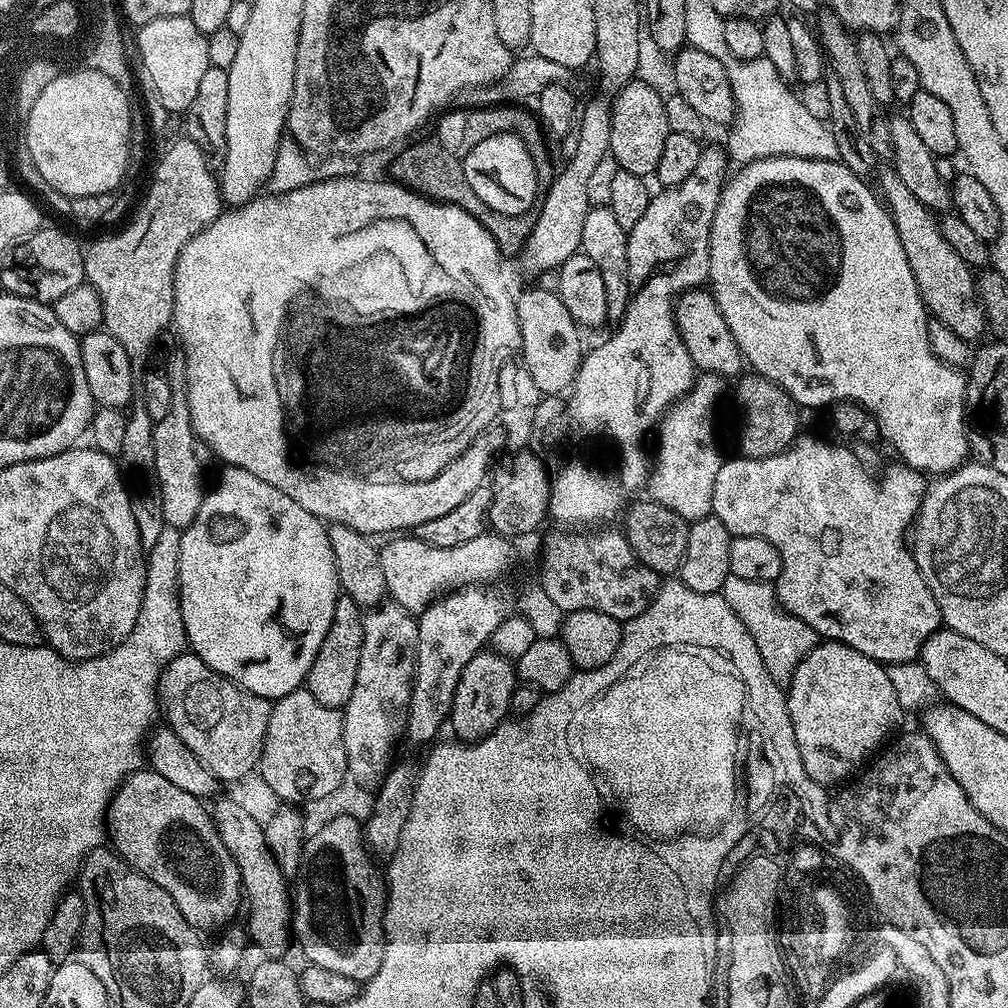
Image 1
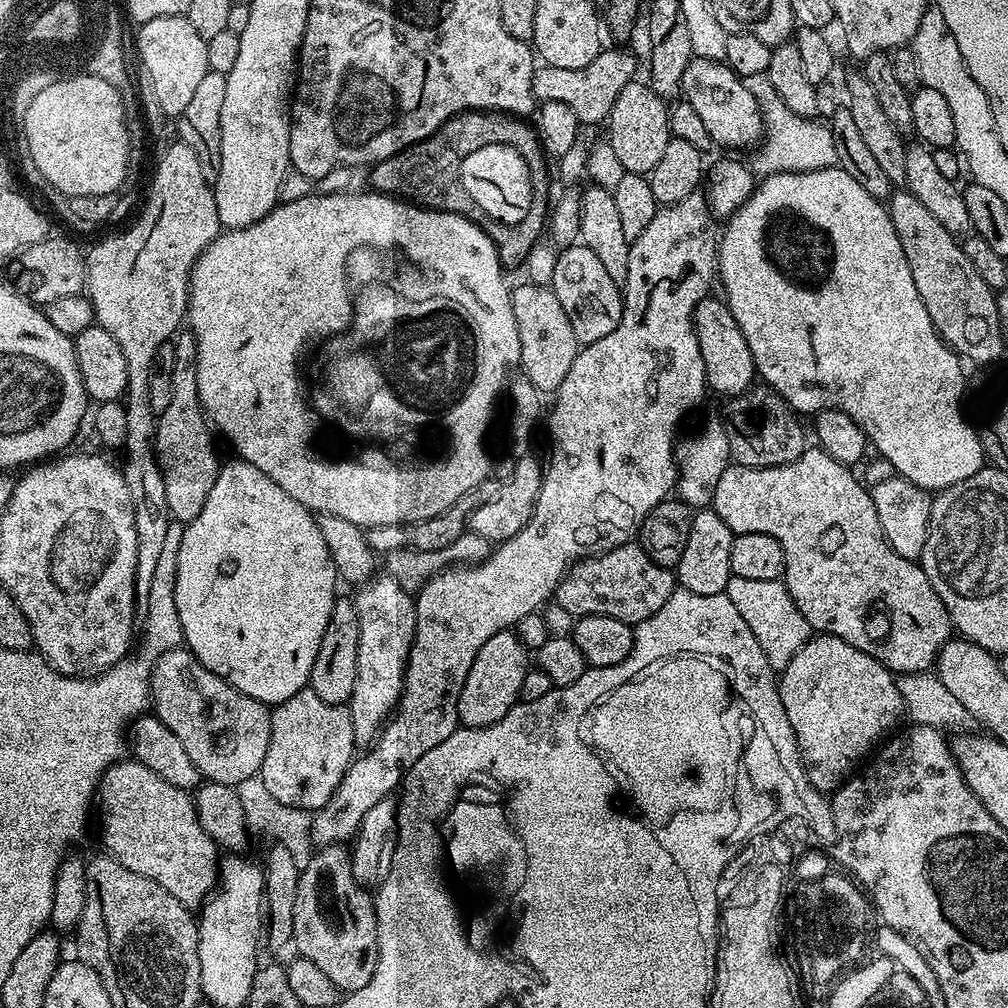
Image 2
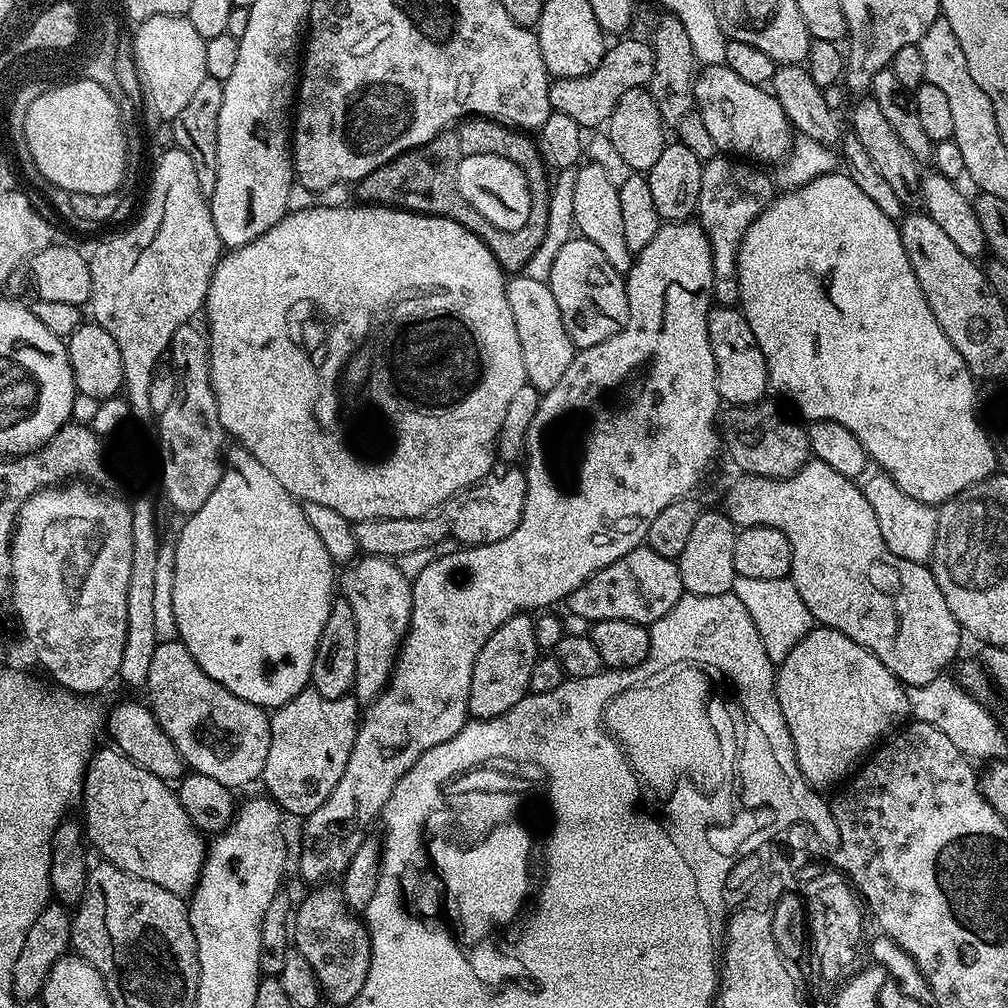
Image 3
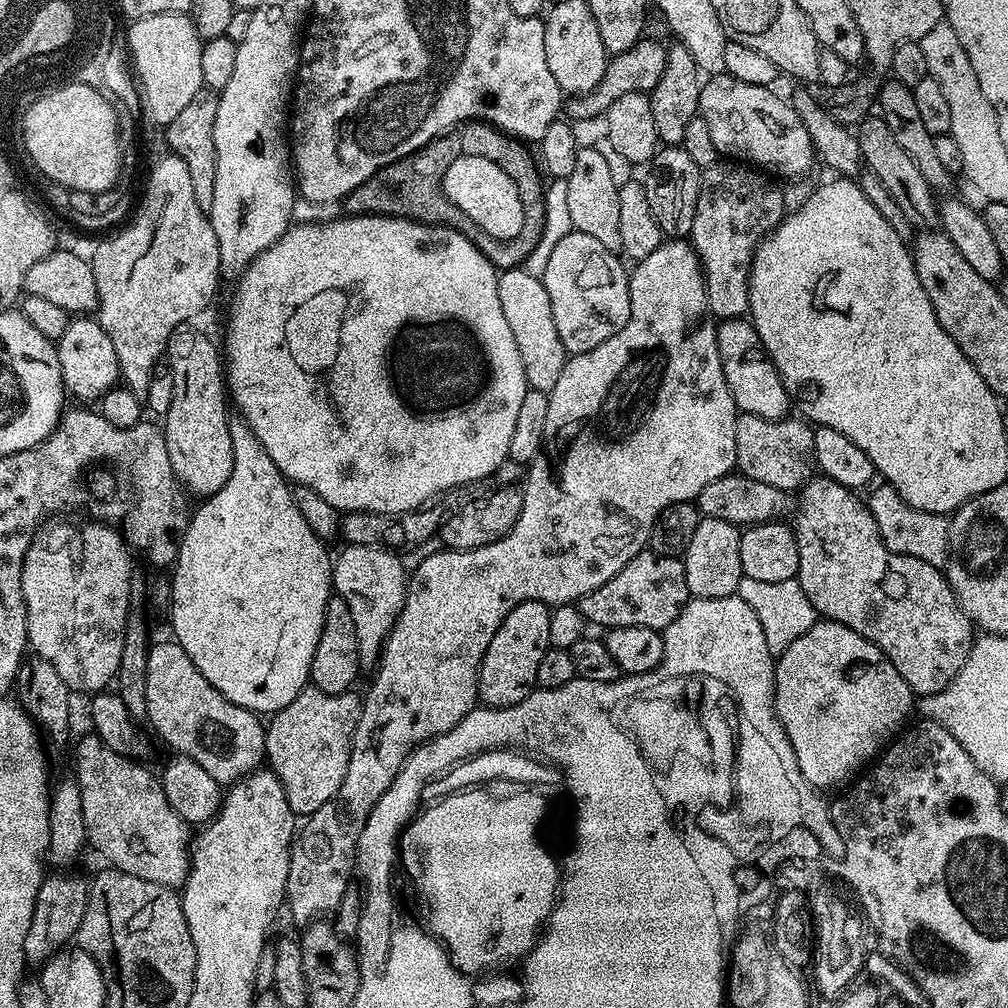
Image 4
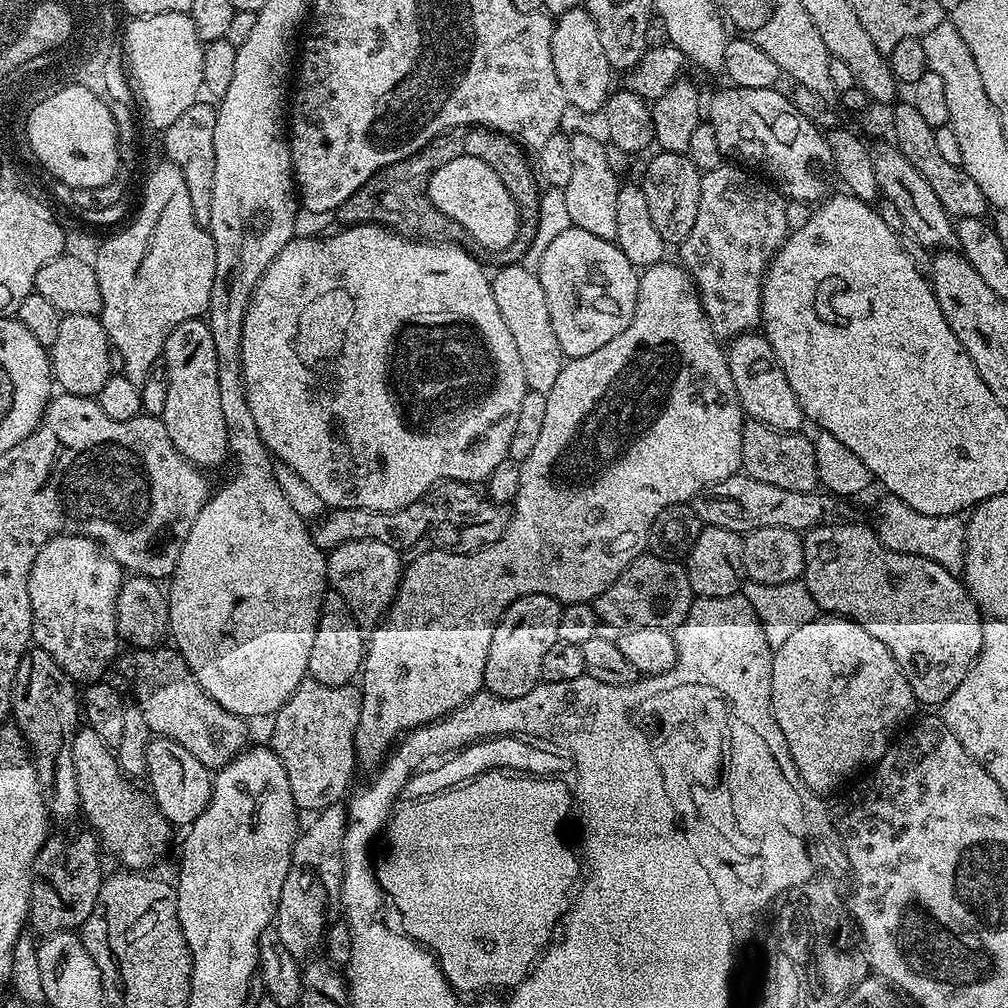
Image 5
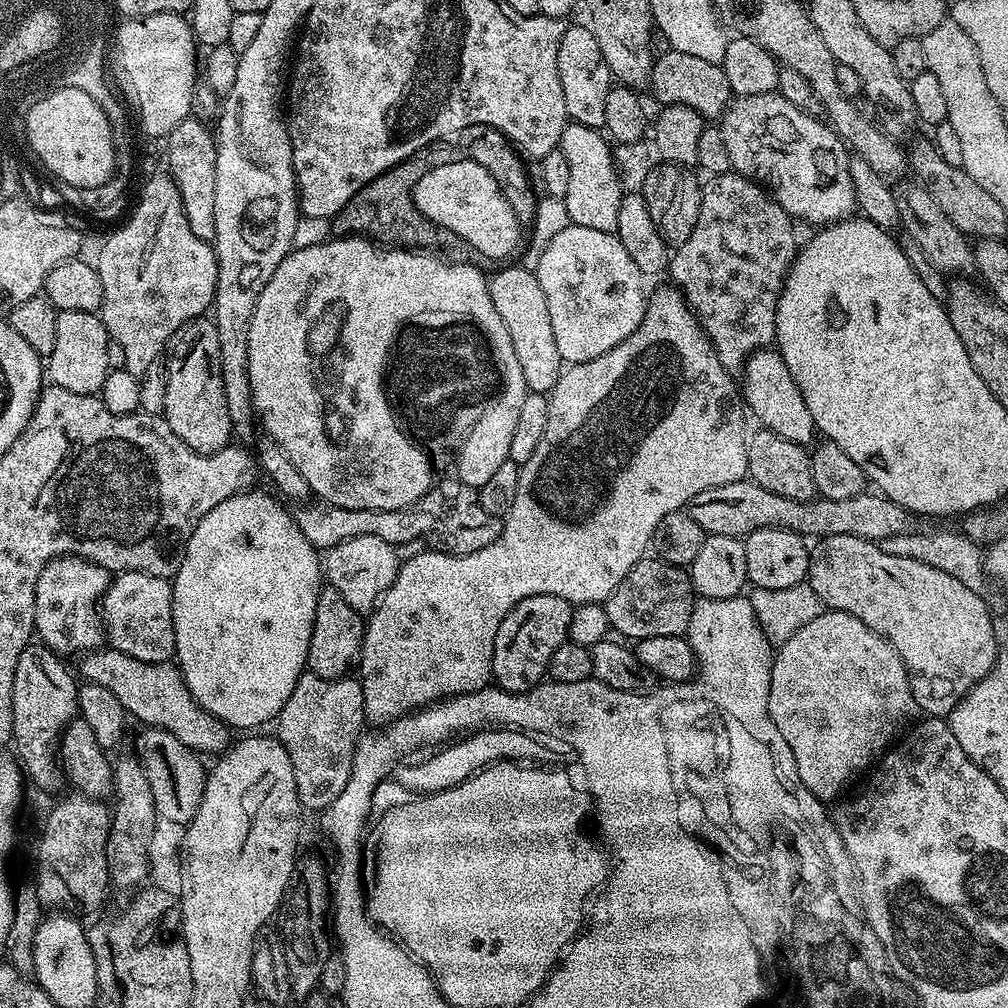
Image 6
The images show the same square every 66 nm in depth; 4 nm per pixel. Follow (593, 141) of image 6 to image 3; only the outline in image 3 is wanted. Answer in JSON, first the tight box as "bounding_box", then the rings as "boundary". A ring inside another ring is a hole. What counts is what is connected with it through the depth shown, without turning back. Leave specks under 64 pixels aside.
{"bounding_box":[574,162,634,274],"boundary":[[[584,162],[576,168],[576,181],[574,182],[575,231],[583,239],[594,242],[594,246],[598,246],[598,250],[602,250],[602,254],[606,254],[606,259],[610,261],[610,266],[614,266],[614,270],[618,270],[621,274],[626,274],[632,269],[634,253],[630,250],[630,246],[626,246],[626,233],[624,233],[622,227],[622,205],[618,203],[619,193],[617,181],[615,179],[612,181],[608,177],[608,172],[602,165]]]}

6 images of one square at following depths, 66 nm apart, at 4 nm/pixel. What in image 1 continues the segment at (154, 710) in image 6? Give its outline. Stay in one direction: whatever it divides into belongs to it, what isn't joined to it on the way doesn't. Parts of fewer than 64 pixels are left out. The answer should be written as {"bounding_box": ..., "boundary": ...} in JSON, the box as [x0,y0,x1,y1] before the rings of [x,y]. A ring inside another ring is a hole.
{"bounding_box":[158,650,273,782],"boundary":[[[185,650],[181,656],[176,656],[164,667],[158,685],[158,704],[162,709],[163,719],[164,716],[168,719],[165,720],[167,727],[173,728],[178,738],[182,738],[186,746],[190,746],[194,755],[216,775],[217,781],[233,782],[257,771],[273,701],[258,694],[250,694],[233,680],[226,679],[210,666],[206,666],[206,662],[202,662],[202,658],[198,658],[195,652]]]}

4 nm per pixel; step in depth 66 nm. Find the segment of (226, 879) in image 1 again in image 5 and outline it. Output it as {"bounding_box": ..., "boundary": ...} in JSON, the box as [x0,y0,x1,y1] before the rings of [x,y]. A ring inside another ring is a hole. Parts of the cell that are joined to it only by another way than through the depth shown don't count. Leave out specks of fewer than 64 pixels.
{"bounding_box":[74,726,168,870],"boundary":[[[87,726],[76,729],[74,746],[74,778],[78,778],[80,812],[88,819],[87,827],[96,833],[105,853],[117,856],[128,870],[148,870],[155,860],[164,856],[168,848],[167,818],[156,807],[147,791],[139,792],[133,781],[125,776],[116,761],[113,749],[101,742],[98,734]]]}

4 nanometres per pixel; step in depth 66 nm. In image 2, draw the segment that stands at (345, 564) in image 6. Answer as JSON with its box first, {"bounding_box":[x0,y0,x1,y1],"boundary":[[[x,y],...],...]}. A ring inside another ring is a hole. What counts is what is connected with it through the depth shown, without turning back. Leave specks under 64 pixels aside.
{"bounding_box":[347,574,416,746],"boundary":[[[377,574],[368,581],[367,584],[359,585],[355,589],[354,599],[356,602],[356,609],[358,610],[358,674],[354,678],[354,690],[352,691],[352,696],[347,702],[347,710],[350,714],[350,722],[354,728],[354,738],[356,739],[357,745],[368,746],[375,741],[383,723],[392,715],[396,704],[400,700],[400,691],[404,689],[404,665],[412,649],[412,644],[416,640],[416,602],[413,593],[409,589],[403,588],[394,577],[387,574]]]}

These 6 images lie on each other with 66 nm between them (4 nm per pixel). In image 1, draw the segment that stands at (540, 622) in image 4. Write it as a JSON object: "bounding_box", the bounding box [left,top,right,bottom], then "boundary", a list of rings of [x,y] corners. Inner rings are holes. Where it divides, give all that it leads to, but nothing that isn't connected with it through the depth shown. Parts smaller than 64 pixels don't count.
{"bounding_box":[450,650,518,742],"boundary":[[[482,650],[470,662],[466,662],[466,670],[462,670],[462,678],[458,678],[458,690],[454,690],[450,728],[457,741],[471,742],[488,736],[503,724],[512,706],[512,695],[518,687],[516,666],[506,656],[500,656],[491,650]]]}

